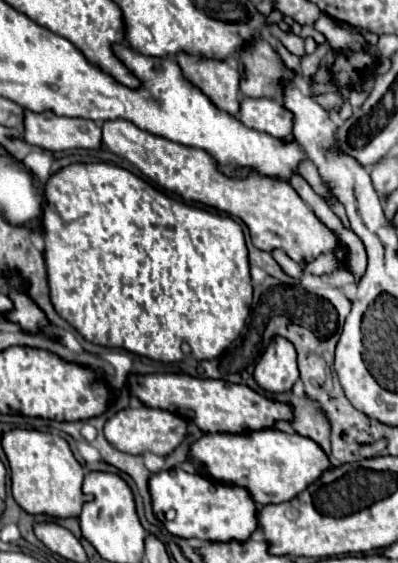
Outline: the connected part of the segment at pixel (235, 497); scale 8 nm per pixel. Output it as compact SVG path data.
M174 467L150 477L150 493L158 517L168 509L176 511L176 519L164 523L166 529L176 537L244 543L258 529L258 509L244 487L212 481L198 473L188 473L180 467Z

